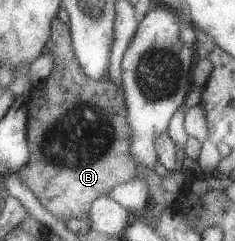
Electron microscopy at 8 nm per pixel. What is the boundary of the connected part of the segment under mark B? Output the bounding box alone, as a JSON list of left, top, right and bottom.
[19,17,139,222]

